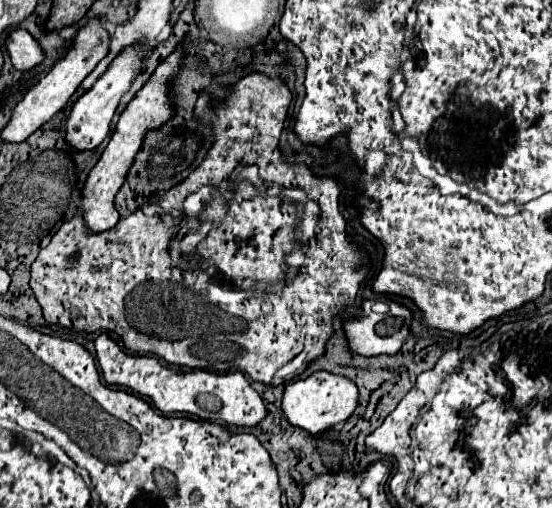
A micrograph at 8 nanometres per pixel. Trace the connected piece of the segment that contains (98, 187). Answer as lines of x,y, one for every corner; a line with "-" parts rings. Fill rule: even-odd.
177,48
165,62
161,62
161,66
153,72
151,80
139,90
139,94
129,102
129,106
119,116
119,122
115,126
115,132
111,134
111,140
109,140
107,148
103,150
103,154
101,154
99,162
93,166
93,170
87,174
85,186
81,190
81,198
83,200
79,204
79,212
81,212
83,222
85,222
89,232
97,234
97,232
113,228
119,222
119,214
117,214
117,210
113,206
113,198
115,198
117,190
121,188
121,184
125,182
127,170
131,168
137,150
141,148
143,134
147,134
151,128
159,128
173,114
173,110
169,106
167,88
169,88
169,80
179,72
181,58
183,58
183,48

